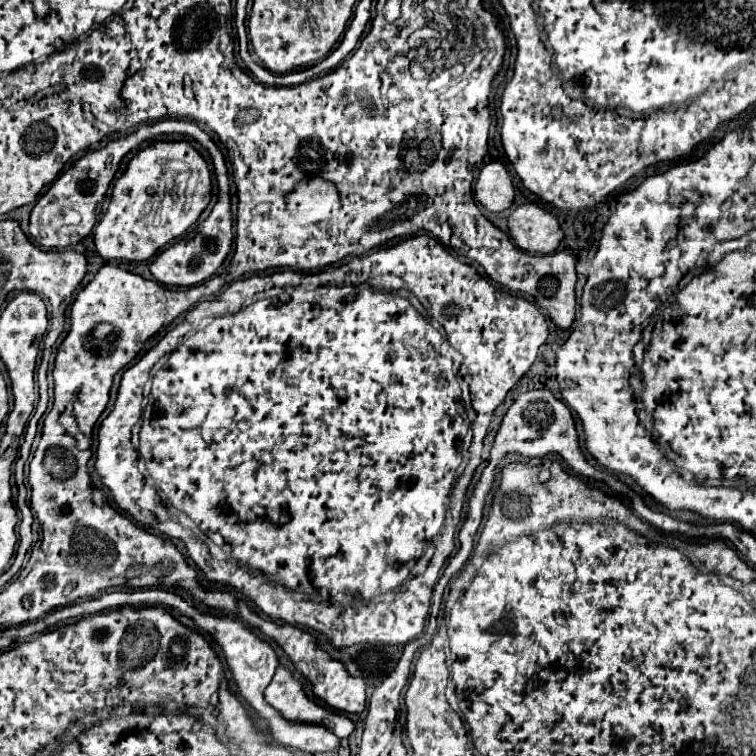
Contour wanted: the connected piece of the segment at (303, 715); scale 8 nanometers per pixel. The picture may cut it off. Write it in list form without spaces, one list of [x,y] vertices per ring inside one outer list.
[[[282,666],[276,670],[272,682],[268,684],[264,698],[272,708],[280,712],[282,718],[288,718],[290,722],[320,724],[338,738],[348,738],[354,732],[354,724],[350,718],[312,702],[304,694],[302,684],[294,680],[292,674]]]

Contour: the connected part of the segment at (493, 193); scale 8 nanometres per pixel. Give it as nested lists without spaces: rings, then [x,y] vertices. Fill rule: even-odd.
[[[490,162],[480,170],[474,194],[476,200],[492,212],[502,212],[512,204],[514,186],[502,162]]]

